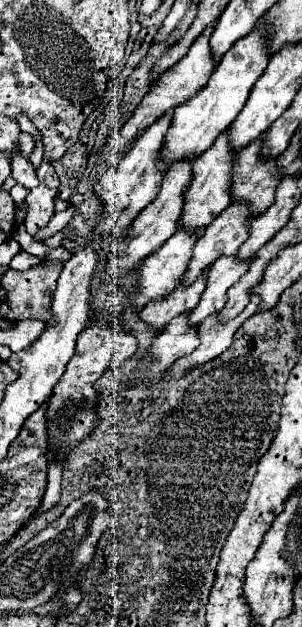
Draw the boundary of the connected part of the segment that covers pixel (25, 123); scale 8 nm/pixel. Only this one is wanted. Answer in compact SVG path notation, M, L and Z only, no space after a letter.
M19 115L19 117L17 117L17 123L19 123L21 131L27 131L33 139L39 139L39 137L41 137L41 133L37 131L37 127L31 123L31 119L29 119L27 115Z

